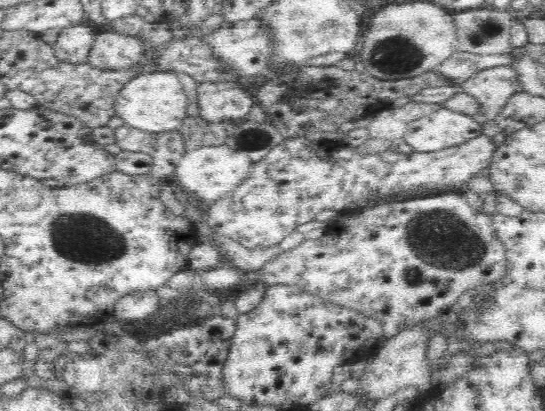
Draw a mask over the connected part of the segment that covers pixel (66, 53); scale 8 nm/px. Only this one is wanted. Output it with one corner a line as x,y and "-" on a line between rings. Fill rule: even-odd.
86,23
73,24
51,36
55,57
62,62
88,63
97,27

